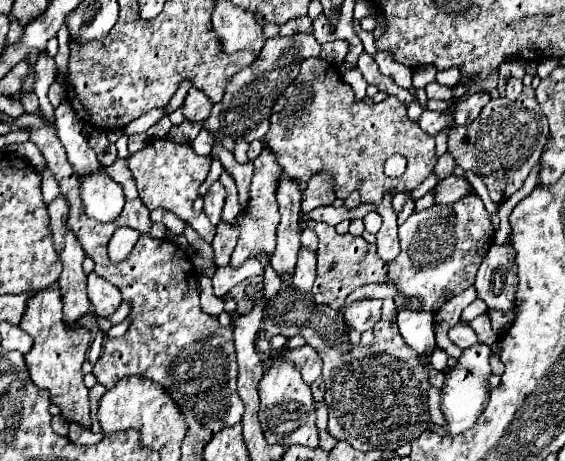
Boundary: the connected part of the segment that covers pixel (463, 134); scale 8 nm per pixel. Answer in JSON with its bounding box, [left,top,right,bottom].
[448,86,548,202]

